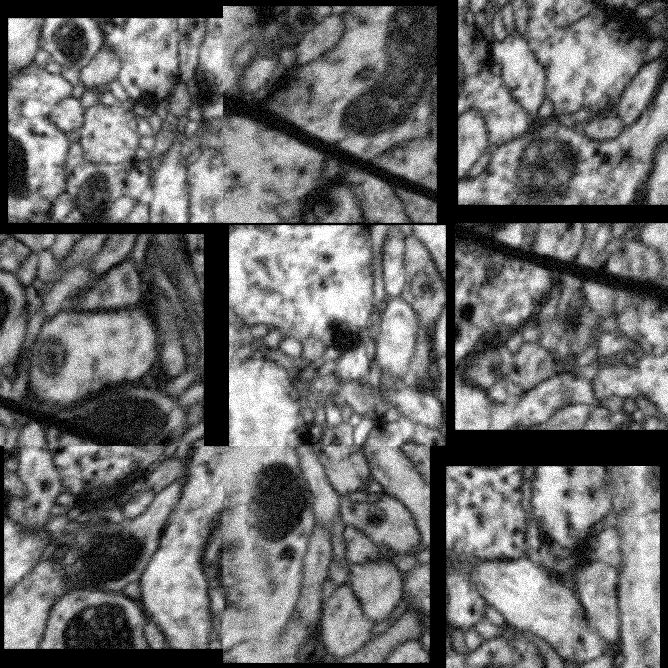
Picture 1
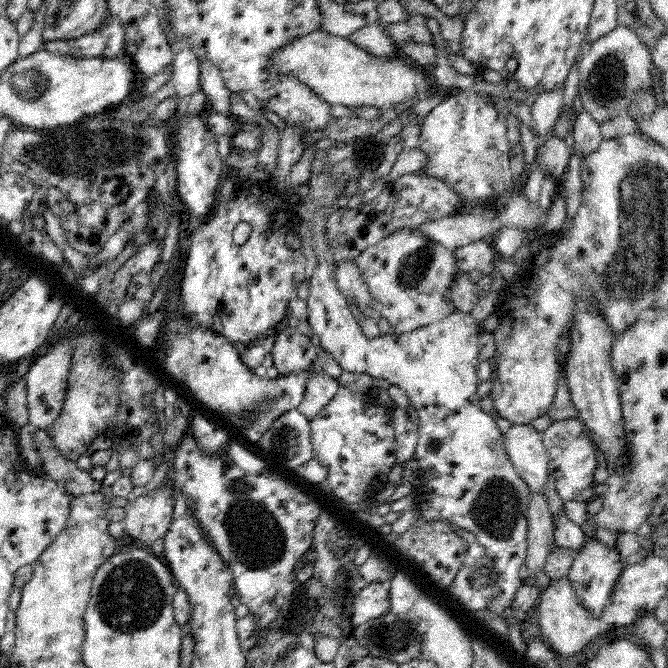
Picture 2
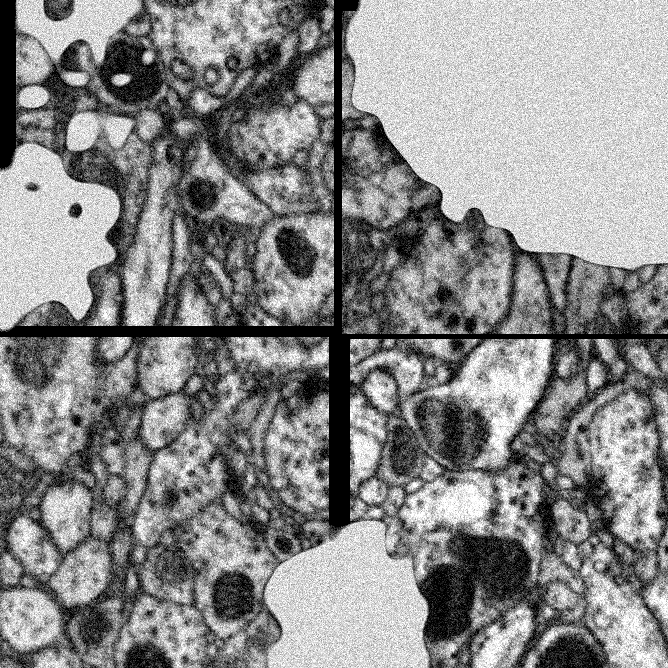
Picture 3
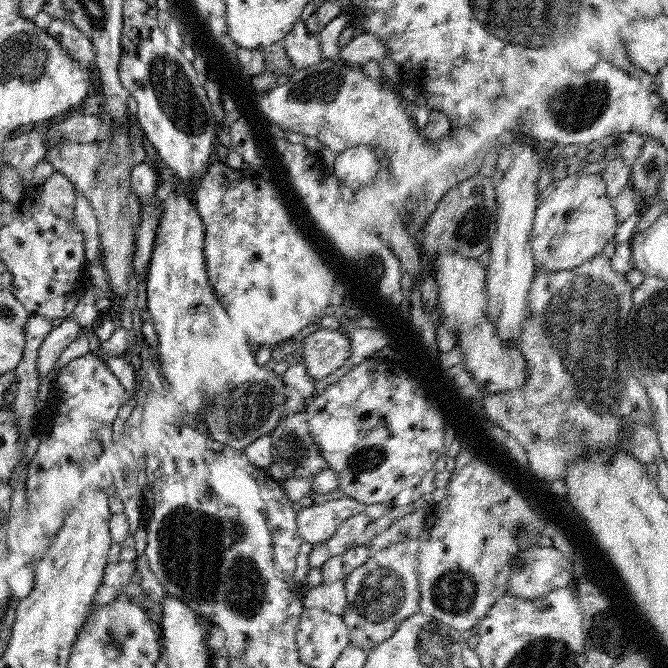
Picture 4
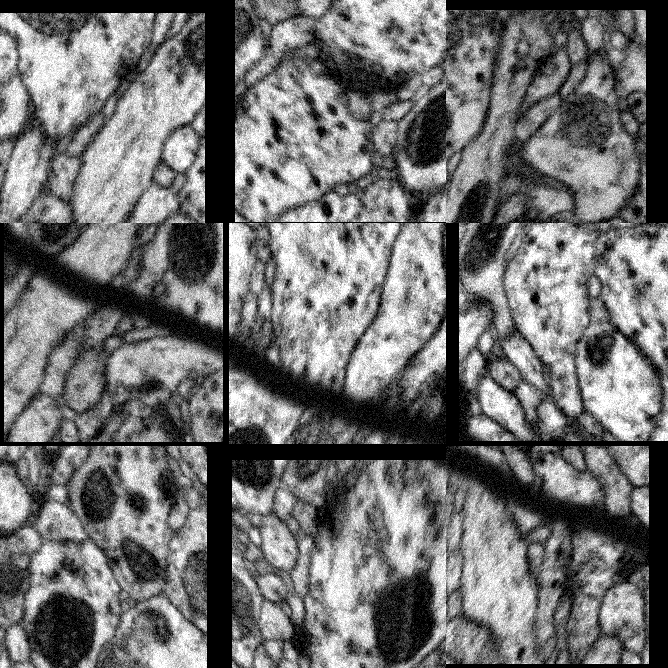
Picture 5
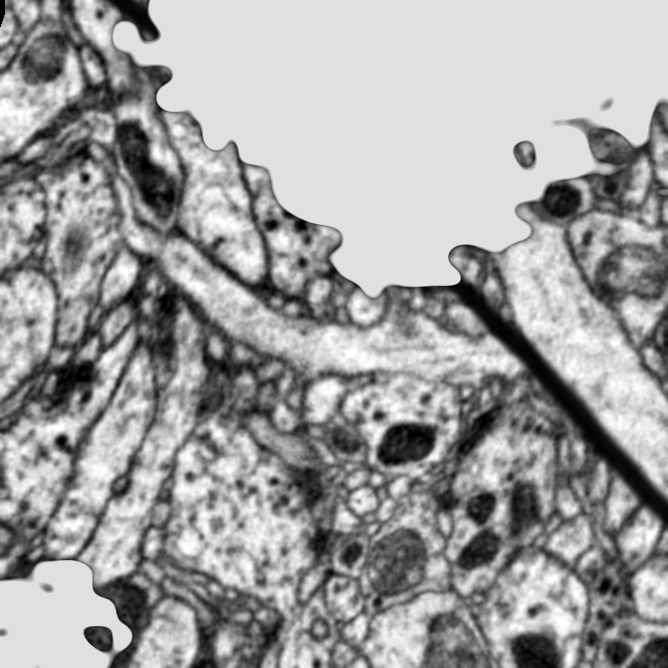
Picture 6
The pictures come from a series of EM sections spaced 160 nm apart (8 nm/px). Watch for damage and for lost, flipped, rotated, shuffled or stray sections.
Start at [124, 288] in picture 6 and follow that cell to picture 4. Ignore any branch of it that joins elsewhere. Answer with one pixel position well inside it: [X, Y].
[66, 334]

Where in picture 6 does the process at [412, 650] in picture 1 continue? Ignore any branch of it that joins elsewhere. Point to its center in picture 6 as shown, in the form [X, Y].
[662, 591]

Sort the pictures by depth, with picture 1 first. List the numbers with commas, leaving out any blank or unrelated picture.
1, 2, 3, 4, 5, 6

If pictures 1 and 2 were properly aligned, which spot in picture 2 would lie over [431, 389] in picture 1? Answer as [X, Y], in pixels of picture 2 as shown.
[656, 97]

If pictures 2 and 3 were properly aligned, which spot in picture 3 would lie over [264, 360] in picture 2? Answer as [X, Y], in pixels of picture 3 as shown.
[431, 372]

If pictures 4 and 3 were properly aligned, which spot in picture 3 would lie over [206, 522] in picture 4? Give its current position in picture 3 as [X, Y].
[487, 546]

